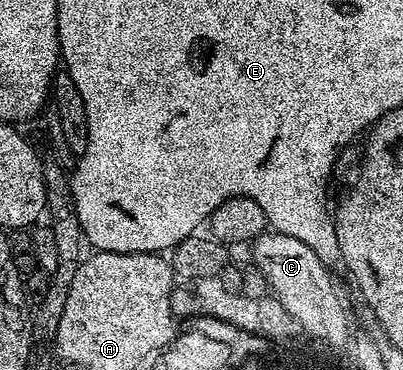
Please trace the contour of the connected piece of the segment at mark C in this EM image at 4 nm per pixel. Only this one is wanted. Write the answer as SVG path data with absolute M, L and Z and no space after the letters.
M263 231L251 244L254 267L266 276L272 297L284 305L285 310L295 318L296 325L307 330L315 339L327 344L328 349L341 352L351 340L349 320L342 300L330 276L330 269L320 259L318 251L309 248L293 236L279 231Z

